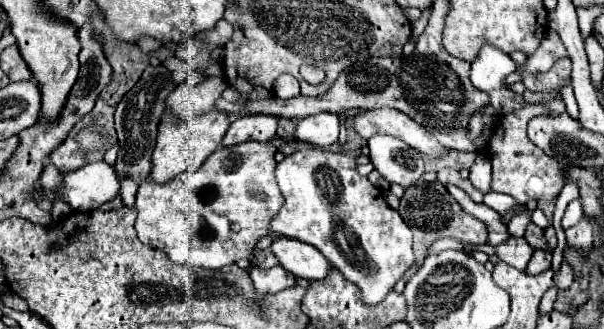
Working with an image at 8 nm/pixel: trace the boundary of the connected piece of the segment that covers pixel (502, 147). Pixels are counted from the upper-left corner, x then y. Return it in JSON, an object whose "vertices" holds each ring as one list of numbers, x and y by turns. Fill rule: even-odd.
{"vertices":[[524,105,522,109,514,111,514,113,498,115,496,125,492,129,492,139,488,143,488,157,492,163,490,189,496,193,506,193,506,195,514,197,520,205,524,205,524,201,530,201,530,199,552,201,560,195,560,191,566,183,564,171,568,167,560,165,556,159,548,157,544,151,538,151,538,147,534,143,530,143,530,139,526,135,528,121,538,115,552,115,552,109,548,109,544,105]]}

